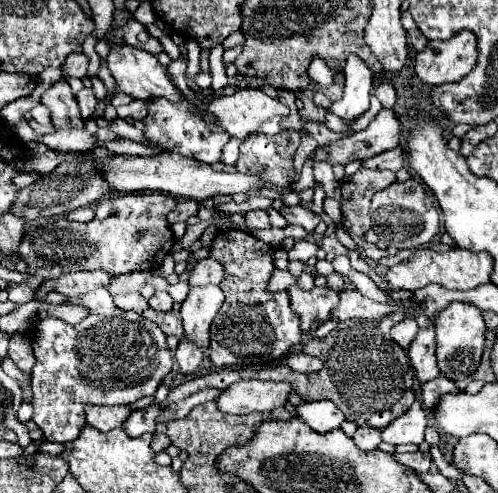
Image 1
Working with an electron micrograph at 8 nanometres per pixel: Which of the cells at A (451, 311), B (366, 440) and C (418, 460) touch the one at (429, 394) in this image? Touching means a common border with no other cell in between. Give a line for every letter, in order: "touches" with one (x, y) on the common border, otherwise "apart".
A: touches (447, 377)
B: apart
C: apart

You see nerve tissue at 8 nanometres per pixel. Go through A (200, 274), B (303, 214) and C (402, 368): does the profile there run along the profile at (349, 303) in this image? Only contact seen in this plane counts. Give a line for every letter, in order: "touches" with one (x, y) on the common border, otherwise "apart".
A: apart
B: apart
C: touches (375, 320)

